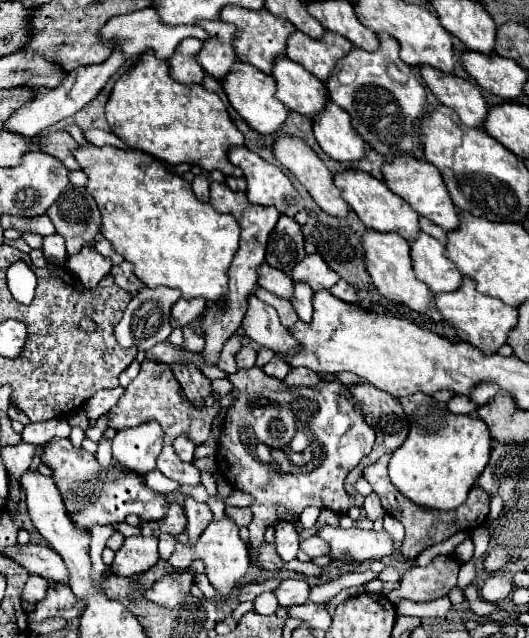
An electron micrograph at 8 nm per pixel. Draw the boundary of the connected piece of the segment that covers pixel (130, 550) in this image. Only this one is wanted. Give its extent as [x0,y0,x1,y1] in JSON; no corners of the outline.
[111,535,159,577]

